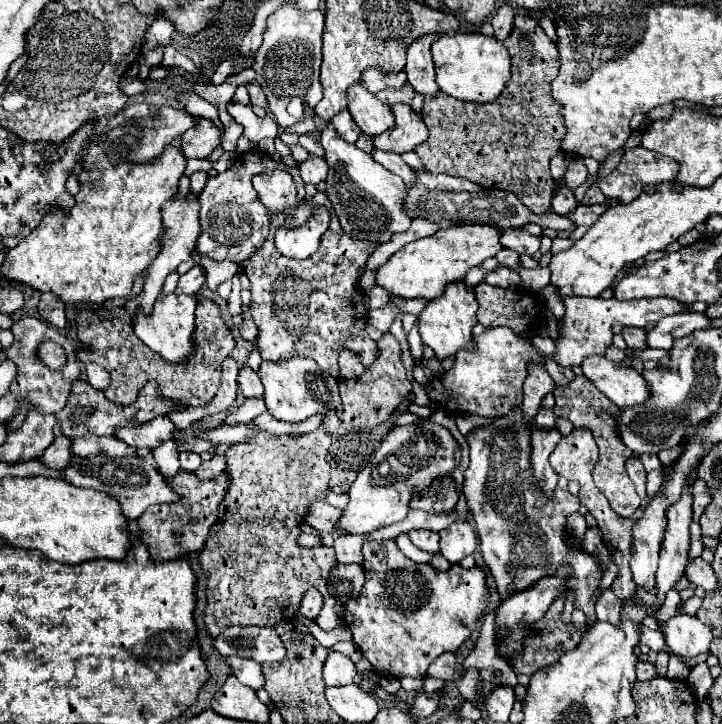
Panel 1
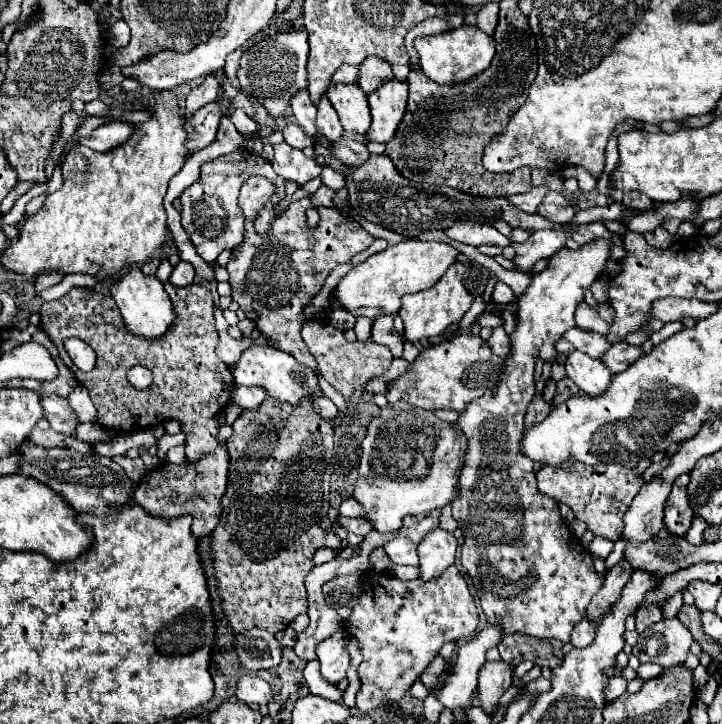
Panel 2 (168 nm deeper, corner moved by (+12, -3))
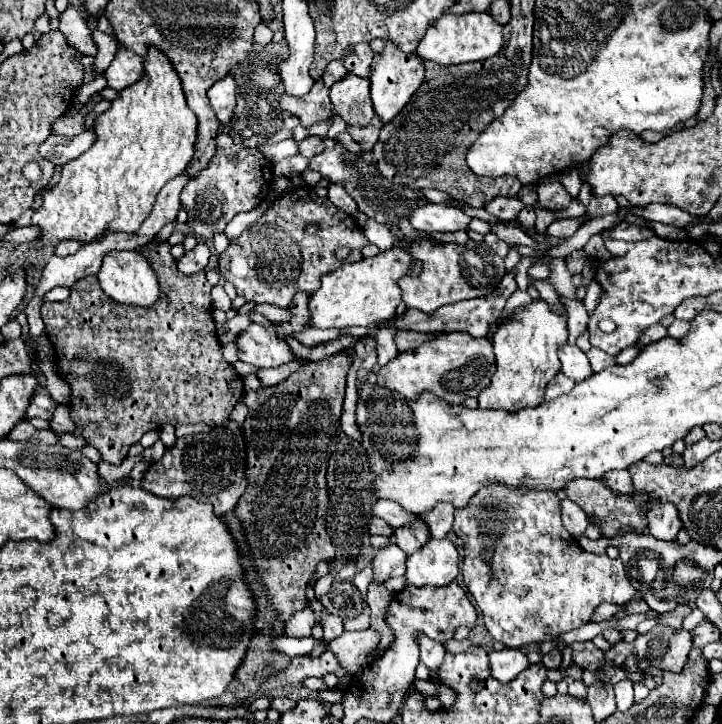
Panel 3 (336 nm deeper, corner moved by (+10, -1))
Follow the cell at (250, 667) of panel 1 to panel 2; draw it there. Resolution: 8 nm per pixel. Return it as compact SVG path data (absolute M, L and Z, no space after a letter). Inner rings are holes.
M244 674L236 682L236 698L246 704L268 704L270 696L270 684L254 674Z

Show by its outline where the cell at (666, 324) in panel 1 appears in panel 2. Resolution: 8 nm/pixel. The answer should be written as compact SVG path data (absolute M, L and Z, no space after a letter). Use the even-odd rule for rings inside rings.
M622 340L622 342L614 344L614 346L602 356L602 362L604 362L614 374L618 374L618 372L626 370L626 368L632 364L632 360L636 360L636 356L640 356L640 354L642 354L642 348L640 348L640 346L630 346L626 340Z

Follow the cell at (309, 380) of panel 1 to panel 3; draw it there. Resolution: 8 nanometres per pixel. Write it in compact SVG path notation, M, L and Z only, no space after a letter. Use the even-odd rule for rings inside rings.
M250 324L236 336L238 358L258 368L274 368L294 360L294 354L284 338L278 336L276 328Z

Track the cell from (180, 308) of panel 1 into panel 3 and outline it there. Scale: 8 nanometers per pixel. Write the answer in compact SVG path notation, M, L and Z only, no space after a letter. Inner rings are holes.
M136 250L134 252L108 252L98 272L102 290L116 302L150 306L158 300L156 272Z

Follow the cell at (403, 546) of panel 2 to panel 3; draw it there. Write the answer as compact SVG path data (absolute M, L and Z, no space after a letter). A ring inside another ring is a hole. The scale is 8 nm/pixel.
M394 544L380 548L374 562L372 562L372 568L374 568L372 582L378 582L378 584L384 584L386 580L396 578L396 576L404 576L406 554L402 550L398 550L398 546L394 546Z

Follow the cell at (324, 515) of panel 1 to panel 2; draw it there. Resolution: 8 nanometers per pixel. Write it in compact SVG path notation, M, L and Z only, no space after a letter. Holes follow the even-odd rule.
M338 516L336 524L342 530L346 530L350 534L358 534L358 536L366 536L372 530L372 526L368 524L368 520L364 520L364 518L342 518L342 516Z

